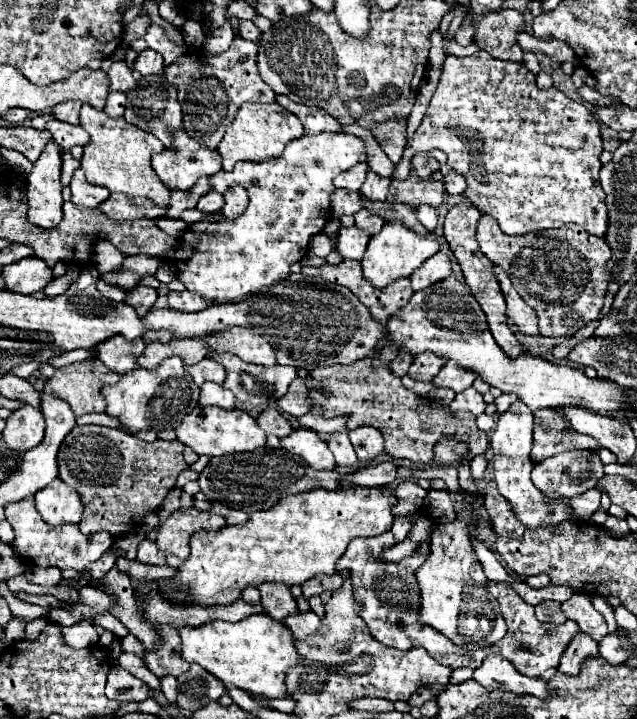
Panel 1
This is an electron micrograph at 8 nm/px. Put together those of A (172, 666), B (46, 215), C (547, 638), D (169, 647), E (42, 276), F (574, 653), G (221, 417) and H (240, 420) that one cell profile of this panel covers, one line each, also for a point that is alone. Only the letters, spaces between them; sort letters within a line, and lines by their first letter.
A D
B
C
E
F
G H

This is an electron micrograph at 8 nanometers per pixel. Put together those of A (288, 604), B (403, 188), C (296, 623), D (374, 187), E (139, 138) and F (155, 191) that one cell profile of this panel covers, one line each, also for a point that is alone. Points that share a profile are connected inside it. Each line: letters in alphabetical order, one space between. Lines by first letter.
A
B
C
D
E F

